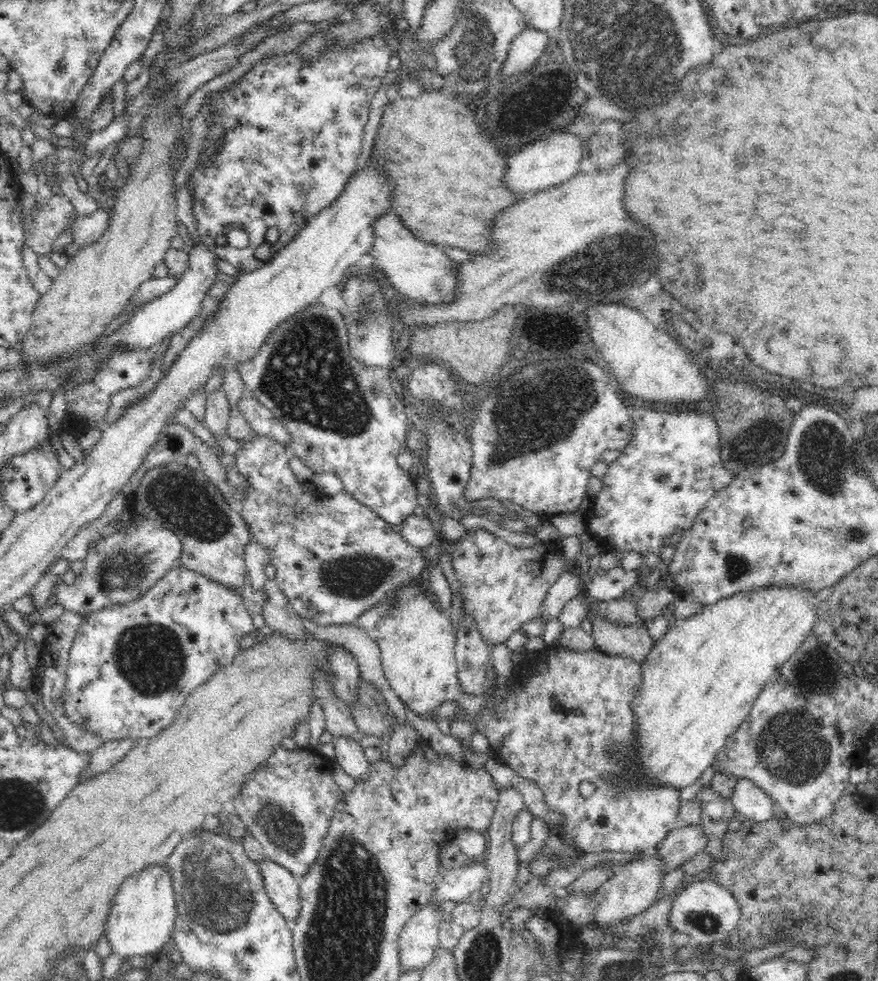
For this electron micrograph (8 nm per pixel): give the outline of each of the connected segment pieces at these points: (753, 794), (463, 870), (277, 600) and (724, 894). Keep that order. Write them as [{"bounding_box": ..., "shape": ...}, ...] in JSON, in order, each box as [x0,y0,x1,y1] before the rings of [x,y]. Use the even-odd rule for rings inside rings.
[{"bounding_box":[730,779,777,822],"shape":[[[738,779],[730,799],[740,815],[756,822],[770,820],[777,810],[772,797],[750,779]]]},{"bounding_box":[431,860,490,903],"shape":[[[474,860],[453,869],[440,870],[436,876],[436,888],[432,892],[431,900],[442,902],[452,900],[460,903],[469,899],[472,892],[480,890],[482,884],[486,884],[490,876],[490,871],[486,867],[485,861]]]},{"bounding_box":[262,578,308,641],"shape":[[[269,578],[265,582],[263,590],[267,596],[267,600],[262,606],[263,618],[266,622],[265,631],[280,632],[285,638],[292,639],[292,641],[305,641],[308,638],[308,632],[277,582]]]},{"bounding_box":[669,879,741,945],"shape":[[[705,879],[695,881],[685,889],[679,889],[669,914],[669,924],[676,932],[689,936],[690,945],[712,945],[726,940],[731,930],[738,926],[741,917],[736,897],[721,884]]]}]

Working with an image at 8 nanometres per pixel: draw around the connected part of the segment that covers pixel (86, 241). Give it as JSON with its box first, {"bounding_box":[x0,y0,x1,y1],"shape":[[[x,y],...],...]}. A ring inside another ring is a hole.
{"bounding_box":[70,206,110,248],"shape":[[[101,206],[92,214],[77,216],[72,221],[70,229],[72,242],[76,242],[80,248],[94,244],[106,232],[108,224],[110,224],[110,213]]]}

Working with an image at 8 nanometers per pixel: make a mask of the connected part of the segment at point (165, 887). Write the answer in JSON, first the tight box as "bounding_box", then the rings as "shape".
{"bounding_box":[104,864,176,960],"shape":[[[165,864],[150,865],[146,870],[129,876],[112,898],[104,938],[111,944],[111,952],[120,955],[123,960],[131,960],[137,956],[150,960],[173,938],[175,918],[176,899],[172,875]]]}

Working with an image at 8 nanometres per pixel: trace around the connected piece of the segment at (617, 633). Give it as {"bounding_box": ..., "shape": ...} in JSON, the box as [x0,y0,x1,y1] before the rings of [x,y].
{"bounding_box":[585,599,654,664],"shape":[[[585,599],[585,607],[593,624],[595,649],[610,656],[626,655],[633,657],[636,663],[642,664],[654,646],[654,641],[644,624],[626,627],[603,620],[600,613],[592,606],[591,600]]]}

